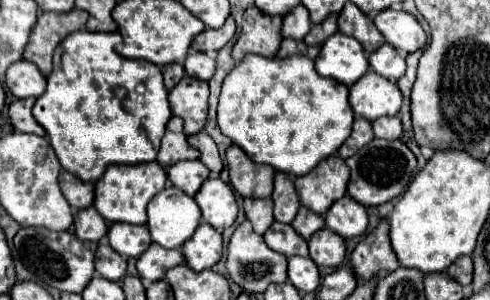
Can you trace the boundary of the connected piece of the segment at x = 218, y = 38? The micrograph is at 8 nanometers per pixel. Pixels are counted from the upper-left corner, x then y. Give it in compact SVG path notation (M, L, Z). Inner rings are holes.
M228 16L224 26L218 30L204 30L192 40L192 48L198 52L208 52L208 50L220 50L224 44L228 44L234 38L236 24L234 18Z

